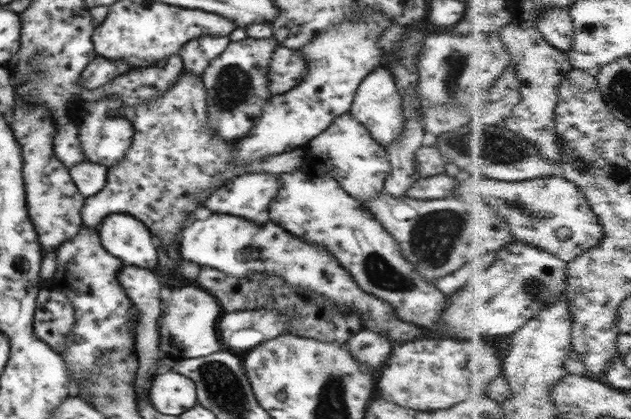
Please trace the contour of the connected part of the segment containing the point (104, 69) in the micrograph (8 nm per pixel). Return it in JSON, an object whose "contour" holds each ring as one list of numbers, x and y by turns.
{"contour":[[96,55,82,71,81,84,88,89,100,88,107,81,123,78,130,69,131,65,125,59,111,60]]}

